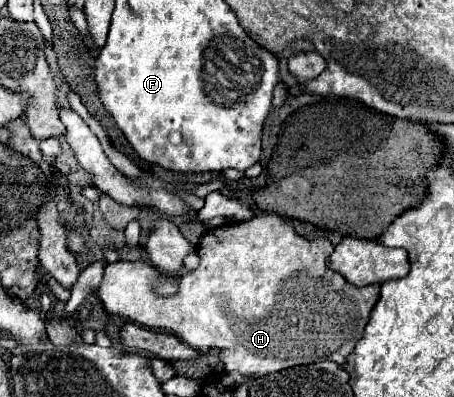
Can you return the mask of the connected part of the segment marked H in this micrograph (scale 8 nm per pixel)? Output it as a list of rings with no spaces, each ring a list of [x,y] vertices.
[[[255,215],[255,219],[247,219],[243,223],[229,223],[229,225],[221,225],[221,227],[215,227],[215,229],[209,229],[201,241],[197,243],[197,253],[201,257],[201,263],[195,271],[189,271],[185,275],[179,275],[179,279],[175,277],[173,281],[177,283],[177,293],[175,295],[169,295],[169,297],[161,297],[155,289],[153,289],[153,283],[159,281],[163,275],[159,275],[159,269],[155,269],[153,265],[149,263],[143,263],[143,261],[117,261],[117,263],[111,263],[107,269],[105,269],[105,277],[103,277],[103,283],[99,285],[99,297],[101,297],[101,303],[105,307],[105,311],[109,313],[117,313],[121,315],[123,319],[127,321],[133,321],[141,327],[149,327],[149,329],[167,329],[171,331],[173,335],[177,335],[179,339],[183,339],[185,343],[189,343],[191,347],[207,347],[207,349],[213,349],[213,347],[219,347],[223,353],[221,353],[221,359],[225,363],[225,369],[227,371],[235,371],[243,377],[265,377],[265,375],[271,375],[275,371],[283,371],[283,369],[289,369],[289,367],[295,367],[295,365],[309,365],[309,363],[317,363],[317,361],[333,361],[333,363],[339,363],[343,365],[347,355],[353,351],[355,343],[361,339],[363,335],[363,329],[369,321],[369,313],[373,309],[373,305],[377,303],[379,299],[379,285],[365,285],[365,287],[357,287],[357,285],[351,285],[343,275],[331,271],[329,267],[325,267],[325,253],[331,253],[333,251],[333,245],[327,237],[315,237],[315,239],[307,239],[307,237],[301,237],[293,231],[293,227],[289,223],[285,223],[281,217],[277,215]]]

